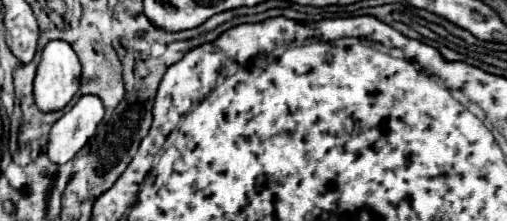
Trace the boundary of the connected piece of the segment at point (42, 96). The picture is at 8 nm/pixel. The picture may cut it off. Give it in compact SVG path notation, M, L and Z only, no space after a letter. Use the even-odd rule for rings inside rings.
M53 40L43 48L33 82L35 104L41 112L63 110L79 90L81 64L73 48L63 40Z

